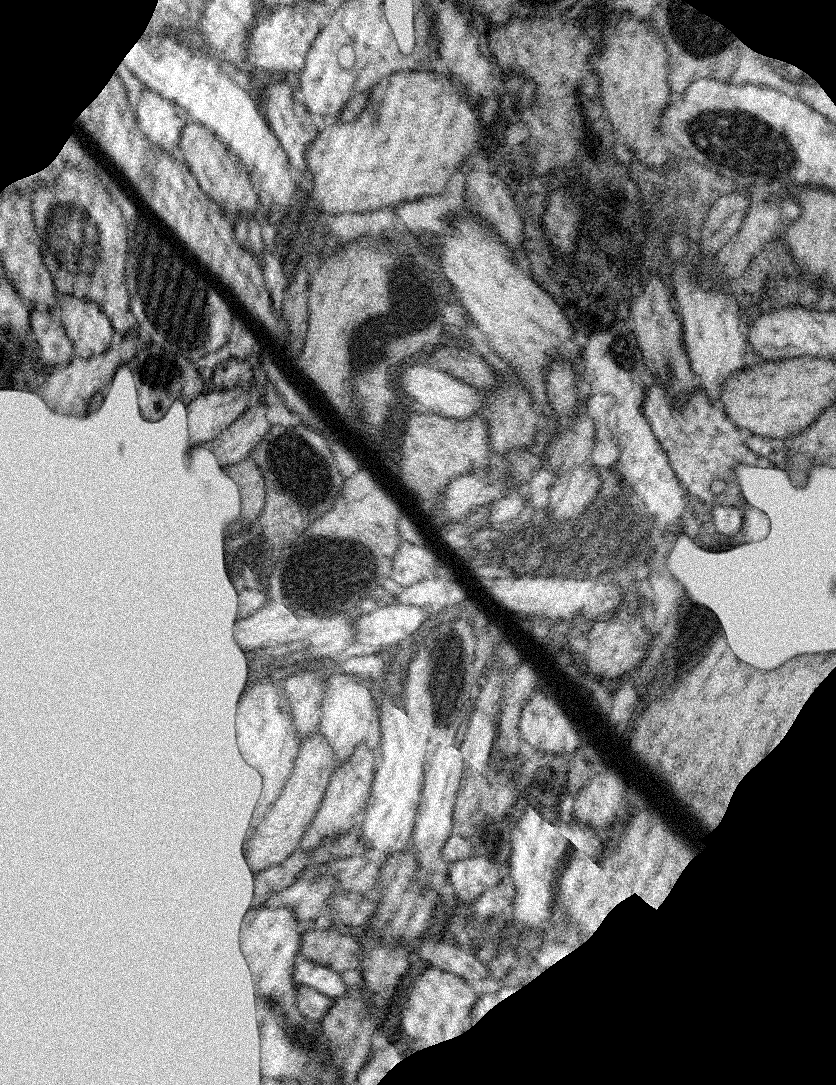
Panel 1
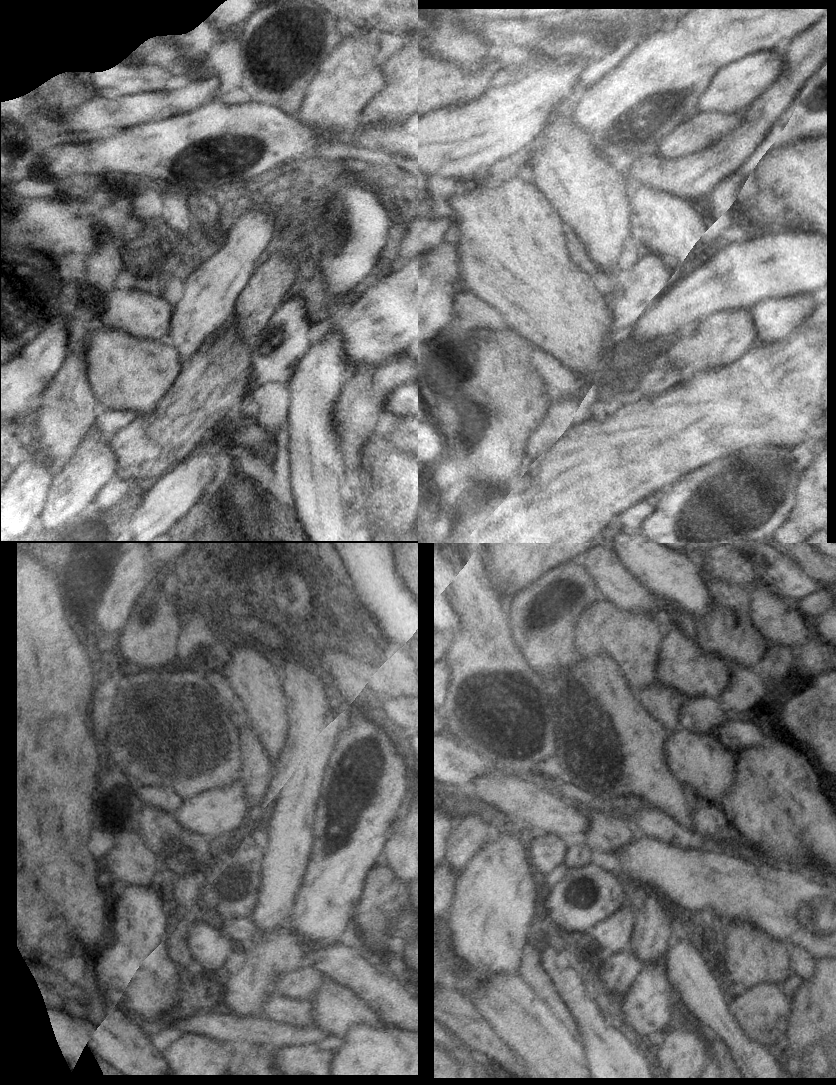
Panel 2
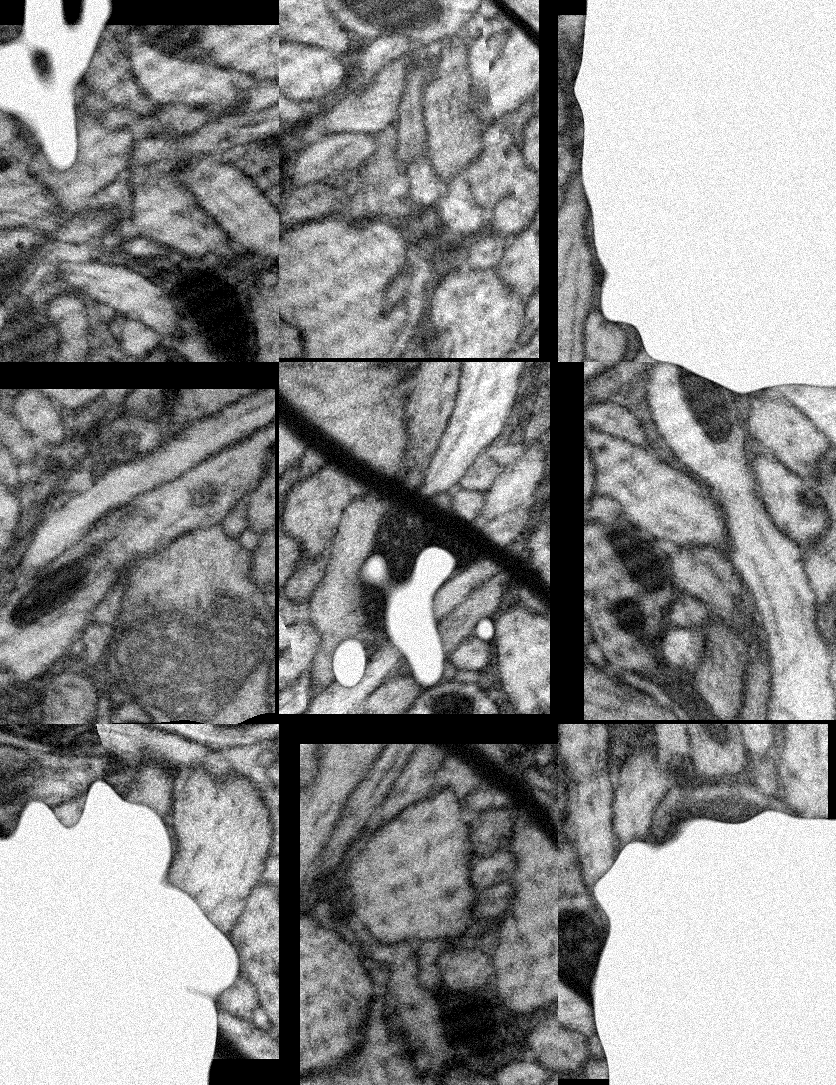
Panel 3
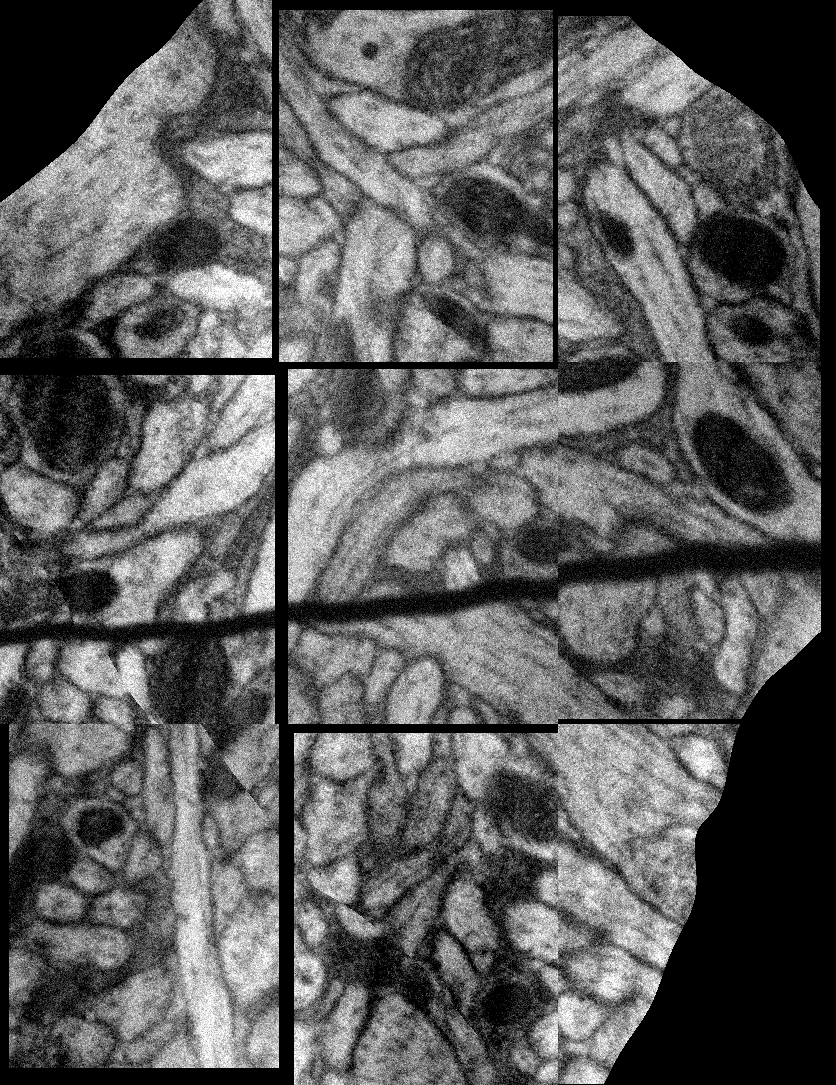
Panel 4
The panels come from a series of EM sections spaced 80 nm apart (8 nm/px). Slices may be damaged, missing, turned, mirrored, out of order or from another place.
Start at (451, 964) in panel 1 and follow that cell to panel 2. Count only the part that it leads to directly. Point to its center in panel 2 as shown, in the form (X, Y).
(230, 1028)

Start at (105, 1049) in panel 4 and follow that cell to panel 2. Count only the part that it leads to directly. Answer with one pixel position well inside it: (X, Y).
(763, 1013)

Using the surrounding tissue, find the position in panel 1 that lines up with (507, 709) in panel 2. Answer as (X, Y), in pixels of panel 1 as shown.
(320, 568)

